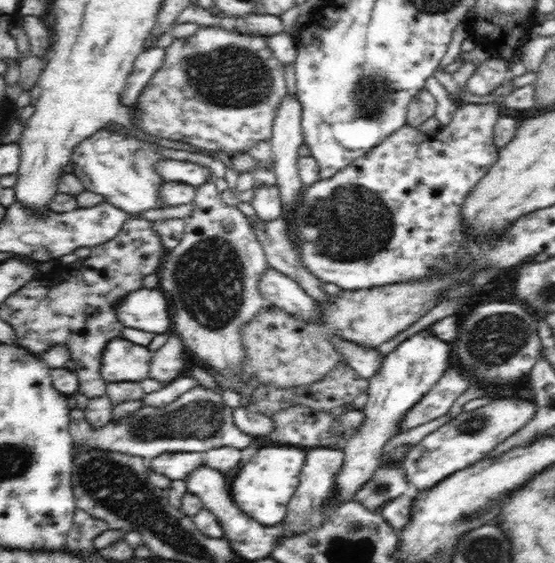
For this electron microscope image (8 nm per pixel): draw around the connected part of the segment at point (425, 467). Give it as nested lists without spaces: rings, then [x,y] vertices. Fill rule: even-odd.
[[[498,398],[474,412],[463,412],[412,445],[406,457],[399,464],[402,471],[417,490],[433,488],[450,475],[464,470],[467,466],[486,458],[487,454],[506,438],[523,428],[529,418],[537,414],[533,400]]]

